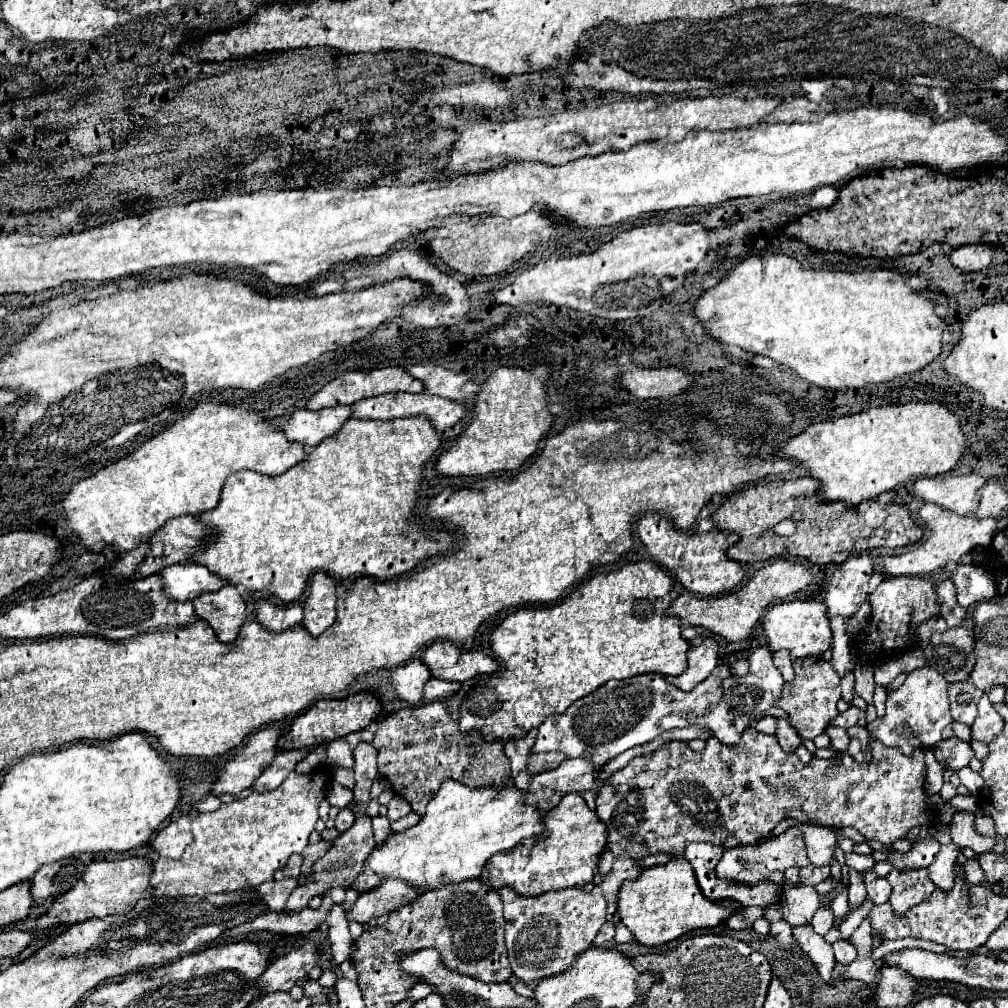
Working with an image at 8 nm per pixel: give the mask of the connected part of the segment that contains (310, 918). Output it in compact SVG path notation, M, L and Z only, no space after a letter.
M324 897L322 905L318 909L302 909L300 913L276 913L276 911L264 911L260 913L258 917L242 923L240 927L234 927L230 931L226 931L218 941L230 941L232 937L236 935L244 935L244 933L250 933L250 931L272 931L272 933L290 933L290 935L296 935L296 933L310 933L314 931L326 917L326 913L330 911L334 903L330 901L330 897Z

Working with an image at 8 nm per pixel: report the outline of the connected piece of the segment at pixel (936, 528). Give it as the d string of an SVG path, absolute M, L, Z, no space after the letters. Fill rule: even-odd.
M924 503L918 511L922 527L928 531L928 537L910 553L902 555L886 555L884 557L884 573L890 577L908 577L908 575L928 575L948 563L958 563L962 555L974 551L976 547L988 547L994 533L996 533L996 519L974 519L974 517L960 517L950 513L934 503Z

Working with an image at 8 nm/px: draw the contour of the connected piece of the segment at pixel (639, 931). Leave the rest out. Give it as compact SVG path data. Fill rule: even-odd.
M672 859L666 865L648 867L636 881L626 881L618 891L620 923L628 927L636 943L646 947L674 941L694 929L716 927L720 921L726 921L730 913L730 909L718 907L702 895L696 875L686 859Z

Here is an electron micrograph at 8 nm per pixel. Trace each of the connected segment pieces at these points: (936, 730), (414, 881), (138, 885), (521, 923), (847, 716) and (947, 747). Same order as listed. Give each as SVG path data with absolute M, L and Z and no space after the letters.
M920 667L908 673L904 685L900 685L894 691L888 691L886 697L886 713L884 721L876 717L873 722L866 725L868 731L868 751L872 751L874 737L880 740L886 747L896 747L904 755L912 755L916 749L928 749L934 747L942 737L942 729L952 723L950 709L948 709L948 683L946 679L930 669Z
M446 779L440 791L426 807L426 815L410 829L402 833L390 833L384 845L376 845L374 855L374 873L380 879L402 879L416 891L432 891L440 889L448 883L460 883L472 877L478 877L484 863L498 851L510 851L522 839L542 833L542 815L536 807L528 807L524 803L524 793L520 789L510 787L494 787L494 789L470 789L454 779Z
M126 857L118 861L94 861L86 867L80 881L68 893L58 897L48 909L48 913L38 917L30 929L32 931L46 929L46 935L48 935L60 923L70 925L70 923L80 923L92 917L128 913L130 909L134 909L138 899L154 895L152 885L150 885L150 875L152 875L152 863L148 863L146 857Z
M580 887L558 889L540 897L520 897L512 889L500 889L506 919L506 947L514 975L524 983L562 973L590 947L598 929L606 921L606 901L600 889L592 893Z
M848 707L848 711L840 713L832 721L832 725L842 727L842 729L848 729L848 727L854 727L854 725L862 725L864 727L866 725L866 713L862 709L858 709L858 707Z
M956 737L944 739L934 747L934 755L936 761L944 767L944 769L954 769L960 771L962 767L966 767L970 763L970 759L974 757L972 747Z

